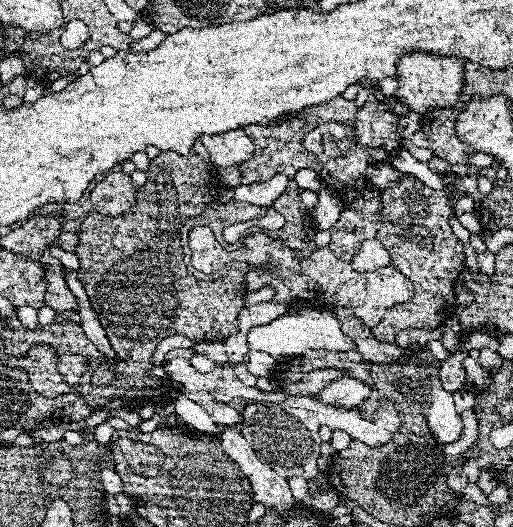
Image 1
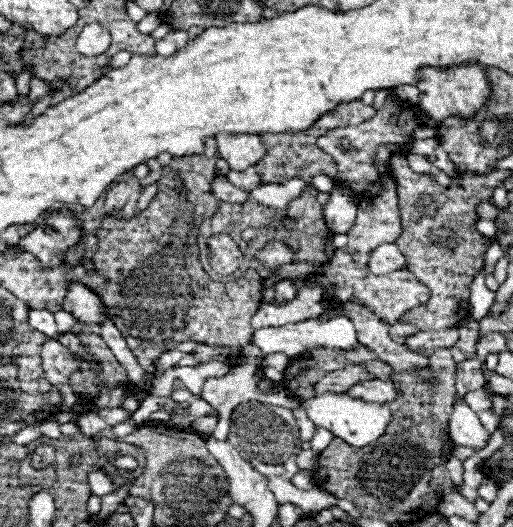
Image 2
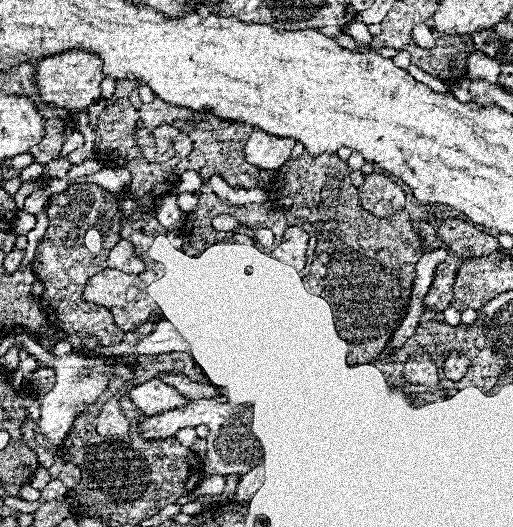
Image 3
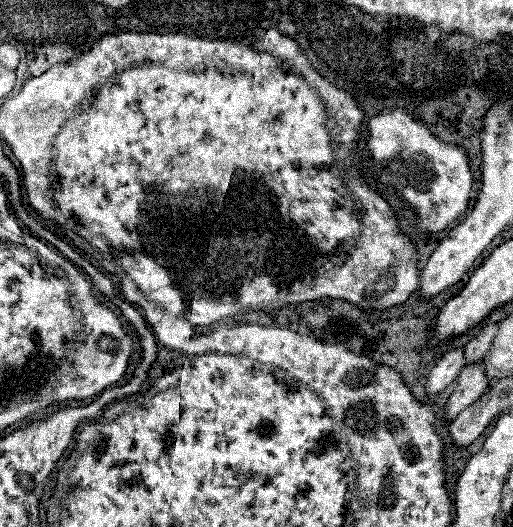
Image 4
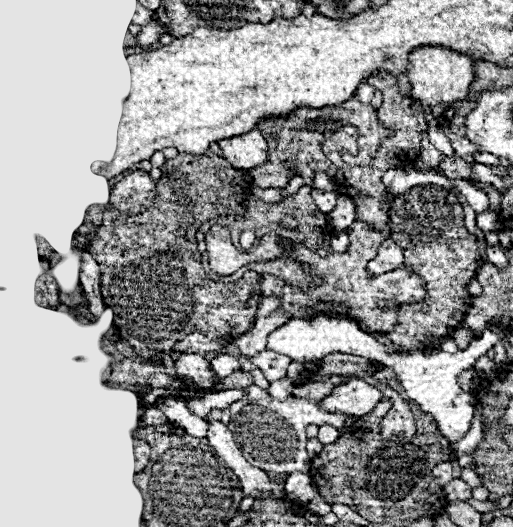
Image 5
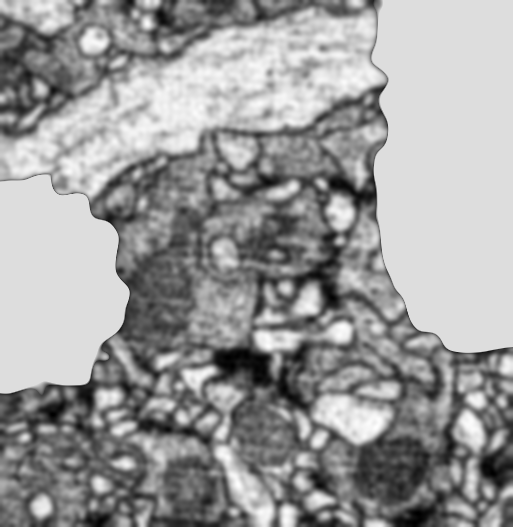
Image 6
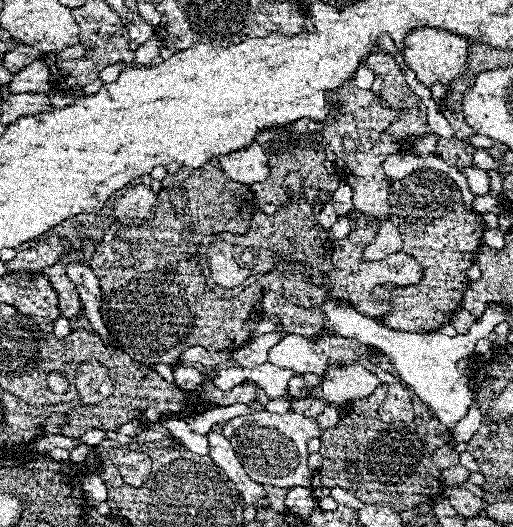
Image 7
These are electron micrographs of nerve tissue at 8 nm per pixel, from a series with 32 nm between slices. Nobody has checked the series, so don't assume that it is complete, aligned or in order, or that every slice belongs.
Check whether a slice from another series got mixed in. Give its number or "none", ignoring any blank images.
4

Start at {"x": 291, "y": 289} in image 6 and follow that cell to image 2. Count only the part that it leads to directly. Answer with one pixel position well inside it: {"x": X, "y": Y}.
{"x": 286, "y": 291}

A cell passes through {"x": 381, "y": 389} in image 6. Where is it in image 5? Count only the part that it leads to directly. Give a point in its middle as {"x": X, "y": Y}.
{"x": 355, "y": 398}

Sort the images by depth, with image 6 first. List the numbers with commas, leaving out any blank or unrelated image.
6, 2, 1, 3, 5, 7

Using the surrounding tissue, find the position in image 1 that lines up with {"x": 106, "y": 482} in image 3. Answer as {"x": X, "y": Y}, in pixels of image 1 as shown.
{"x": 422, "y": 484}

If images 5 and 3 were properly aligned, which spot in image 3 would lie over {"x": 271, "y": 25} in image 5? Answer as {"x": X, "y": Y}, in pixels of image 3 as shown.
{"x": 241, "y": 25}

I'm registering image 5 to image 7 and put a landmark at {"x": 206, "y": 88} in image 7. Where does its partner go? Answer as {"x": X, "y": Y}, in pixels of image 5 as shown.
{"x": 205, "y": 73}

